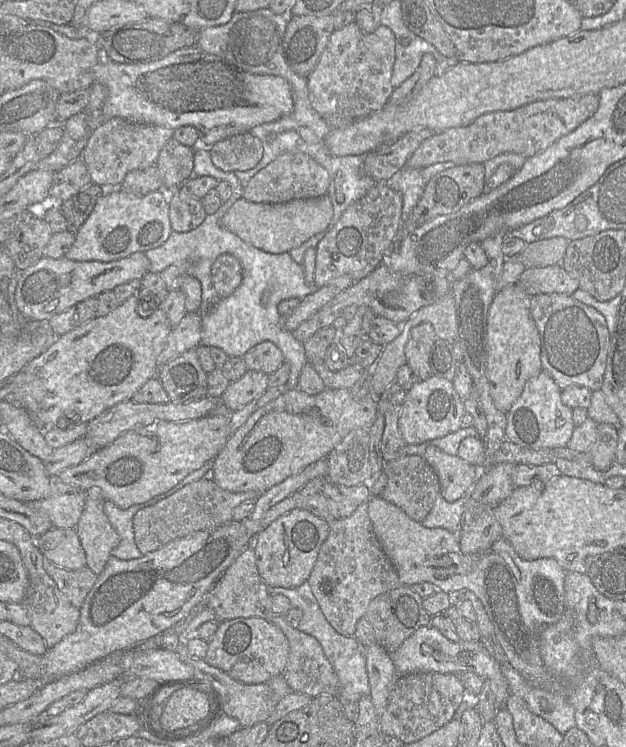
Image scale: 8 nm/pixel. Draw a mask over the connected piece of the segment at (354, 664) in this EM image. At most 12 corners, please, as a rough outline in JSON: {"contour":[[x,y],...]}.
{"contour":[[308,582],[270,587],[303,612],[298,629],[316,638],[339,682],[338,698],[370,697],[365,655],[325,618]]}

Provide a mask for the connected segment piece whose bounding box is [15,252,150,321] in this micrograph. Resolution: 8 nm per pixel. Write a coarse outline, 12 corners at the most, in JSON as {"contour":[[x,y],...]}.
{"contour":[[145,252],[111,262],[43,256],[18,273],[15,300],[29,320],[149,271]]}

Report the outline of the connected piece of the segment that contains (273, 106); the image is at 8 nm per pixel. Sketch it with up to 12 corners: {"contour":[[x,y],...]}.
{"contour":[[197,46],[98,63],[103,120],[194,126],[194,151],[291,113],[286,79]]}

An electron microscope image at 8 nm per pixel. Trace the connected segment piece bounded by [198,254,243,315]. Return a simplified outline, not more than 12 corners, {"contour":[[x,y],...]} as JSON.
{"contour":[[235,256],[217,257],[211,268],[215,296],[202,301],[206,315],[241,285],[242,265]]}

